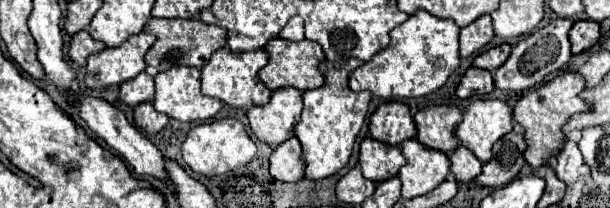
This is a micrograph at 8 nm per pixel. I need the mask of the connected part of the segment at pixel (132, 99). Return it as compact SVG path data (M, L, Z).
M140 72L136 78L120 86L120 100L126 102L128 106L138 106L140 102L148 102L152 98L154 98L154 80L146 72Z

